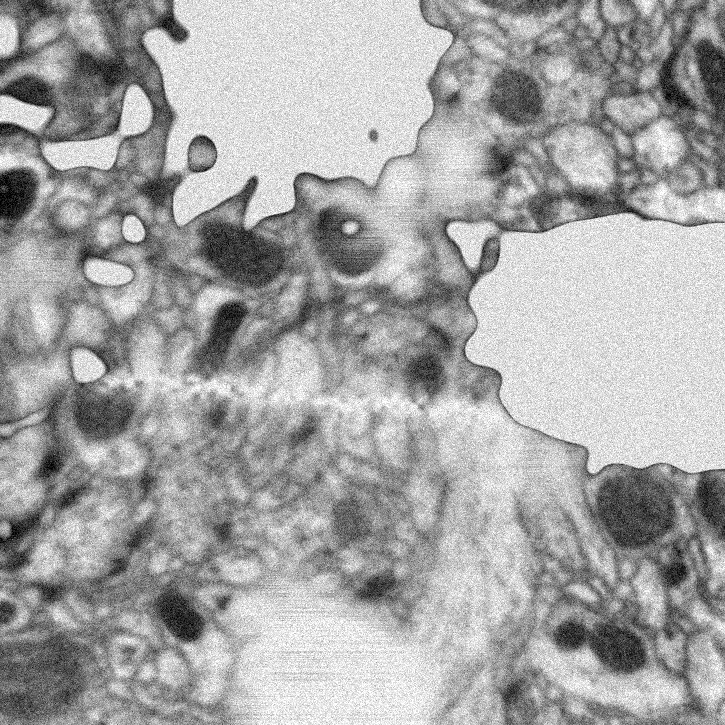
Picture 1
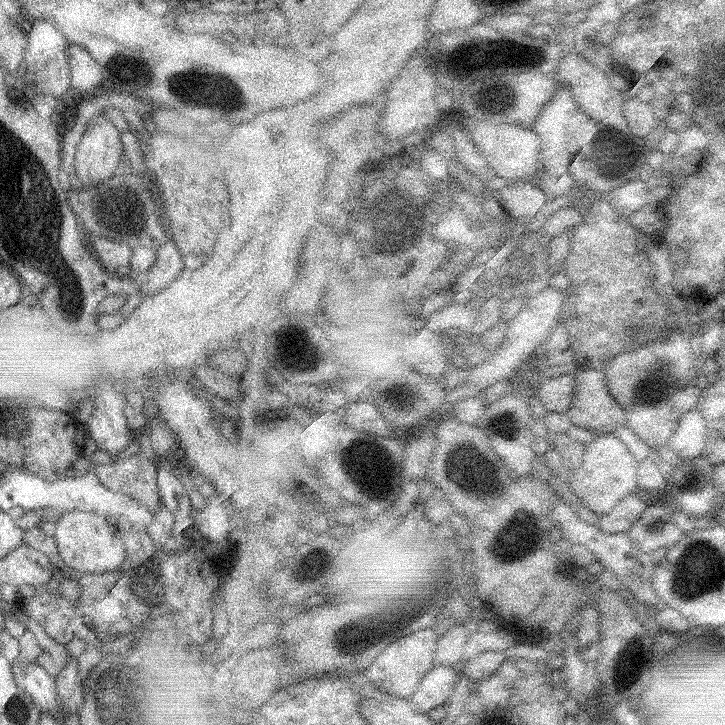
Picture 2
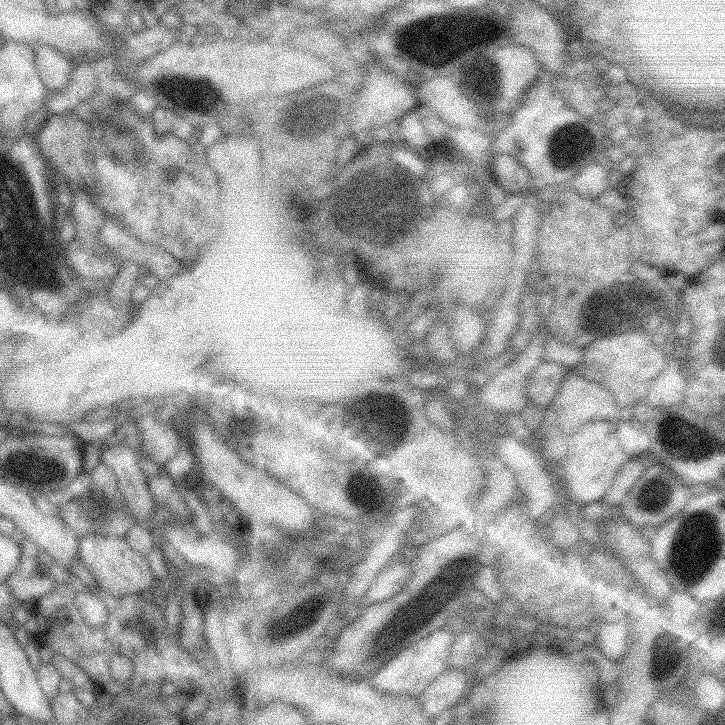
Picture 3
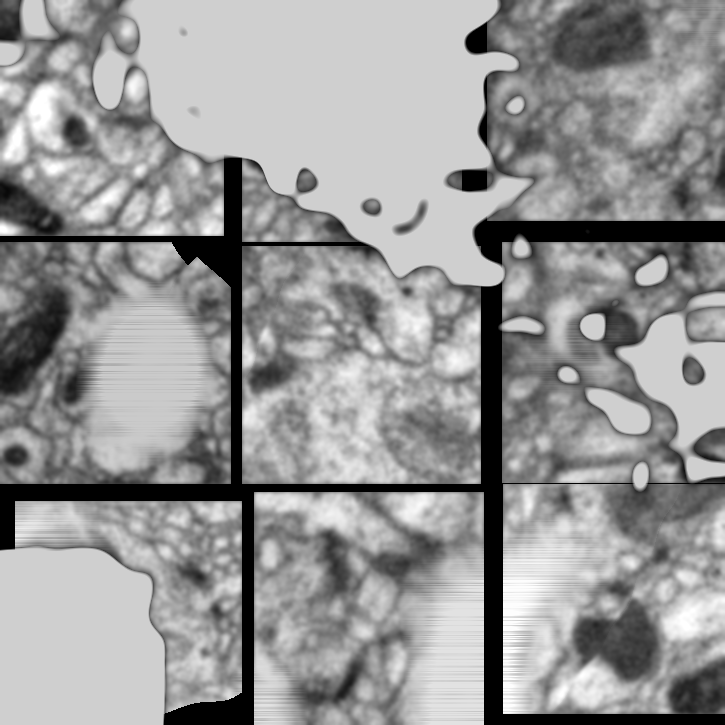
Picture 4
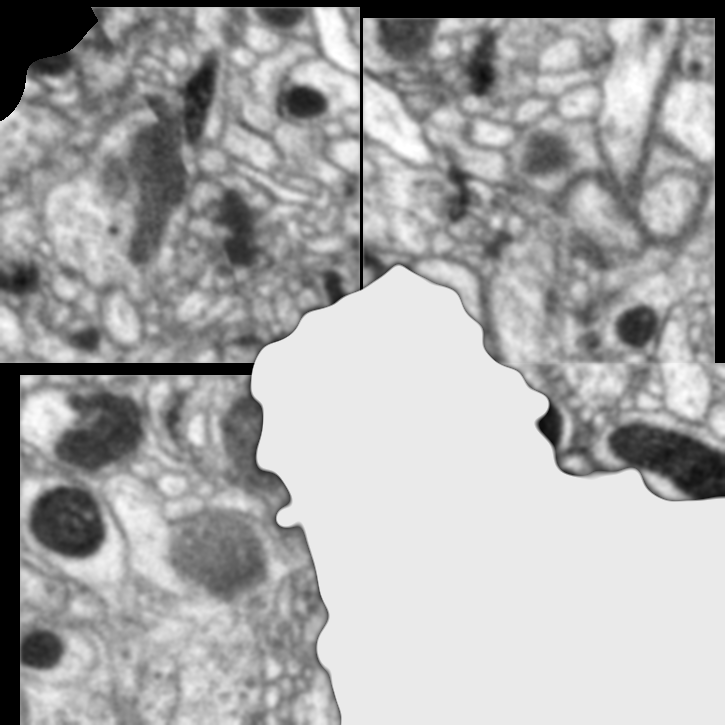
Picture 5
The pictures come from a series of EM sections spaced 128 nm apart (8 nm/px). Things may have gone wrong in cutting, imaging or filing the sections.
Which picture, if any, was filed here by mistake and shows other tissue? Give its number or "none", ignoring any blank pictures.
none

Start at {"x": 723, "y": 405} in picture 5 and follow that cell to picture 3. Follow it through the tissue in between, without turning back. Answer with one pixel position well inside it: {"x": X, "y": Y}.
{"x": 50, "y": 533}

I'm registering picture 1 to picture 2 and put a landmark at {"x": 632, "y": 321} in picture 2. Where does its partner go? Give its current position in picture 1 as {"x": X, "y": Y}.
{"x": 136, "y": 452}

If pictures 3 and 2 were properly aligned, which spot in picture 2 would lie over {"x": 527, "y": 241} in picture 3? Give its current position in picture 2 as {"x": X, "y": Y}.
{"x": 563, "y": 256}

